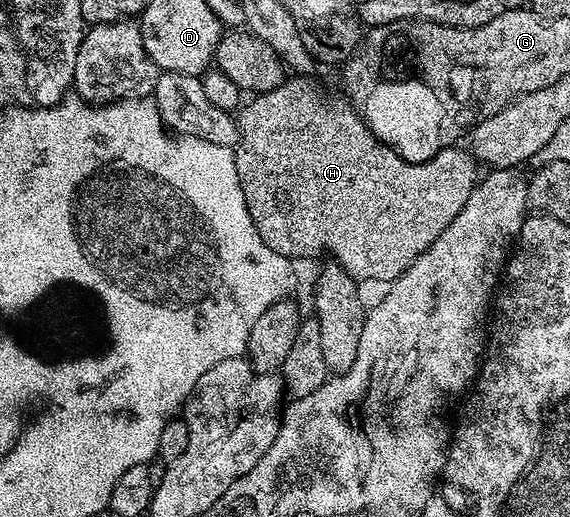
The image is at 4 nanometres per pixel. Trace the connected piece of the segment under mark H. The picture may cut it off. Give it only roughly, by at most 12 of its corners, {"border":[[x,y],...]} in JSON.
{"border":[[304,77],[240,107],[243,200],[286,260],[394,282],[479,181],[403,160]]}

